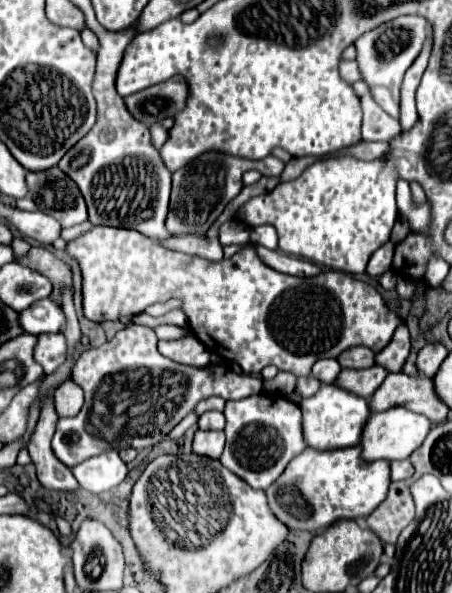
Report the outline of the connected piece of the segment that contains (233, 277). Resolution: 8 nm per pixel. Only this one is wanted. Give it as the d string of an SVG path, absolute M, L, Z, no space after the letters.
M95 226L91 232L69 242L67 252L77 258L83 270L83 312L89 320L105 322L119 320L121 316L137 316L155 302L177 298L183 302L181 308L187 314L189 328L207 350L223 360L237 362L245 374L259 374L265 366L273 364L283 372L309 376L315 360L337 358L351 346L367 346L373 352L383 350L393 338L395 328L403 324L373 286L335 270L315 278L279 274L257 256L253 244L241 248L233 258L211 262L201 256L167 250L157 240L151 240L137 230Z

